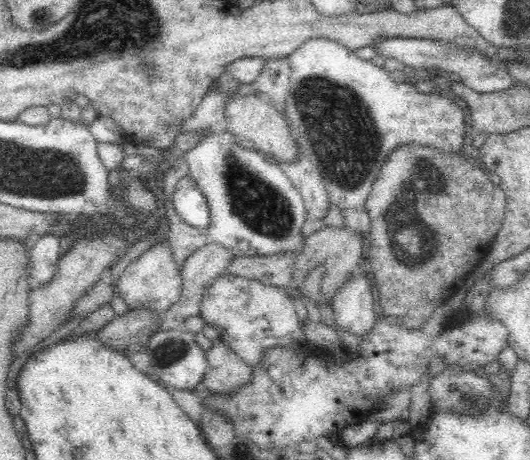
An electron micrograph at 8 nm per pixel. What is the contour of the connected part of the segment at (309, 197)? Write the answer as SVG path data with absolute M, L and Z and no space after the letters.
M303 153L294 162L279 163L293 187L302 195L311 219L322 219L331 203L322 177L311 159Z

